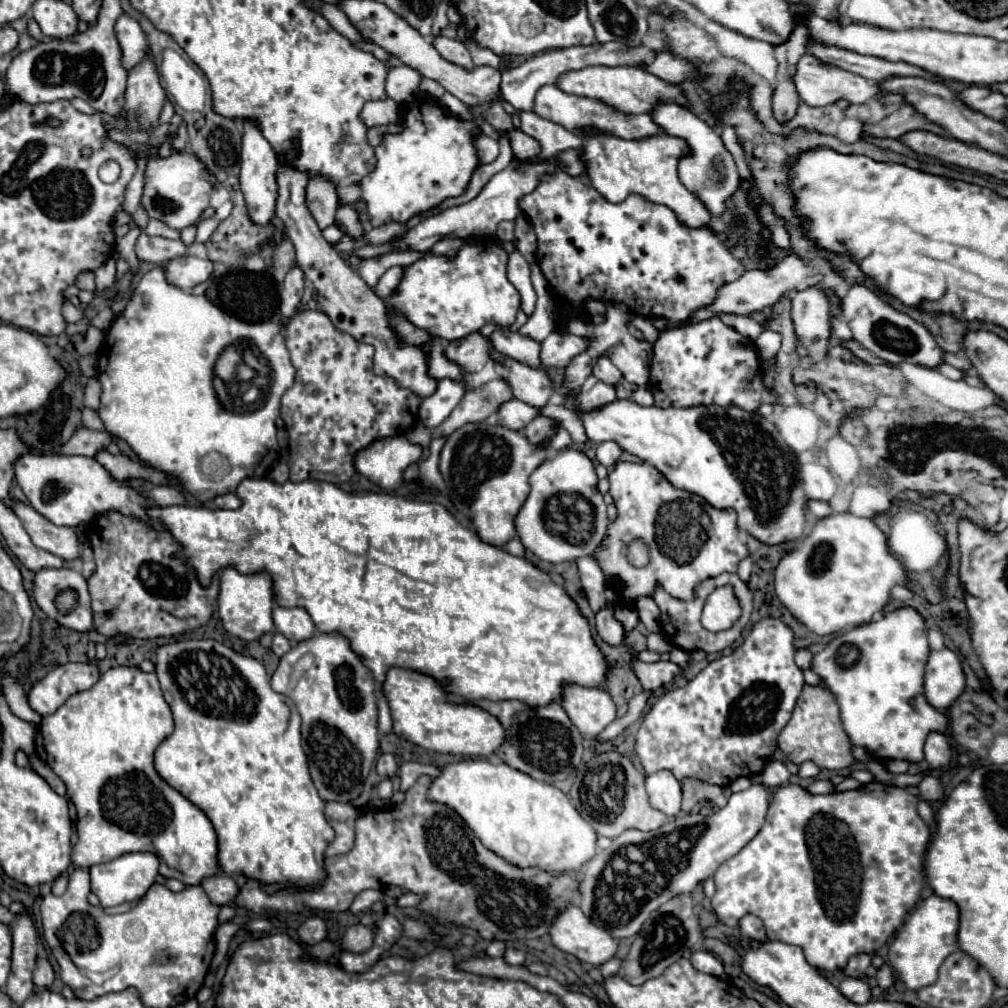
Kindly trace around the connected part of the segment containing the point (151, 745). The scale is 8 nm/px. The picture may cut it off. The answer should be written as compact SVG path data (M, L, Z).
M113 667L109 669L107 673L101 675L101 679L87 691L81 691L73 697L67 699L67 703L57 709L53 715L47 715L41 723L41 727L37 729L37 739L35 739L35 753L47 761L47 765L65 781L67 785L67 795L69 799L75 803L77 807L77 835L79 835L79 841L77 845L73 847L73 863L79 865L79 867L91 867L91 865L97 865L97 863L107 863L109 859L115 859L123 853L131 853L131 851L147 851L147 845L153 847L153 851L157 853L159 861L167 863L169 869L159 869L159 873L163 877L173 877L173 879L179 879L181 883L185 883L187 887L189 885L201 885L203 879L211 877L211 875L217 875L219 873L219 861L217 861L217 833L211 825L211 821L207 819L207 815L195 807L191 801L187 801L179 791L175 791L173 787L169 787L153 769L153 751L155 747L173 731L173 717L171 717L171 709L167 705L167 701L163 699L163 693L159 689L159 681L155 677L155 673L143 673L139 671L137 667Z

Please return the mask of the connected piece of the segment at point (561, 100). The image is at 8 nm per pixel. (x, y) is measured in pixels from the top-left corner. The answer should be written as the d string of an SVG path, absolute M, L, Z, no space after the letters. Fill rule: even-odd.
M545 85L545 87L541 87L541 91L537 91L533 111L543 119L549 119L553 123L563 125L565 129L569 129L573 133L577 131L577 133L583 133L583 135L603 133L603 135L617 135L621 139L647 139L647 137L663 133L661 127L653 121L653 117L649 113L641 113L641 115L623 113L623 111L619 111L619 109L607 105L607 103L601 103L597 99L565 93L555 85Z

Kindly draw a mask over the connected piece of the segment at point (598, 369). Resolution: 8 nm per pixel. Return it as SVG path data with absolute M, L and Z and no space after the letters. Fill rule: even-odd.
M601 355L595 365L593 365L593 375L597 375L597 379L605 381L605 383L619 383L621 381L621 371L611 363L609 357Z

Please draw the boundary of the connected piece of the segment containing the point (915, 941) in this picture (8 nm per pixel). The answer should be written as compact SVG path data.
M931 895L923 899L895 933L889 945L889 965L897 971L907 989L921 989L937 981L939 965L947 955L957 951L957 931L959 931L959 907L951 899Z

